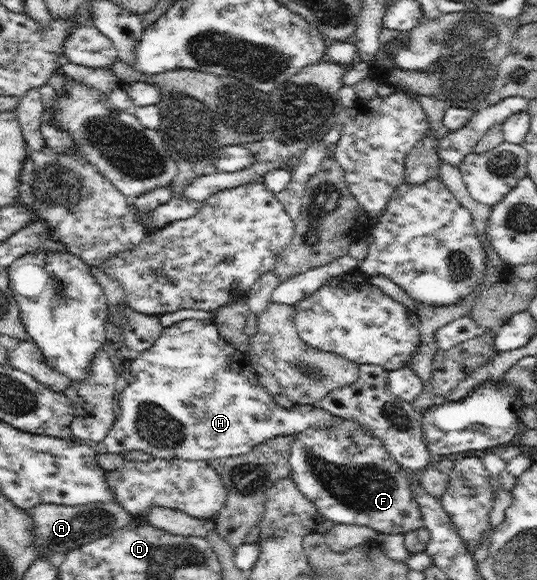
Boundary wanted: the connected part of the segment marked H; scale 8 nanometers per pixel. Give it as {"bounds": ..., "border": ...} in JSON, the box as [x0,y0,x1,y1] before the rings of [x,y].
{"bounds":[102,319,337,460],"border":[[[185,319],[165,327],[150,349],[130,361],[132,380],[119,397],[120,416],[102,443],[108,453],[124,454],[137,449],[158,459],[210,460],[240,456],[274,436],[291,436],[305,429],[323,429],[335,425],[337,416],[316,405],[295,403],[290,409],[277,405],[275,398],[258,384],[255,367],[247,353],[228,343],[212,320]]]}

